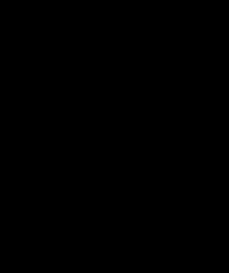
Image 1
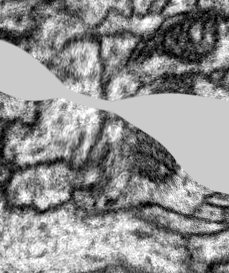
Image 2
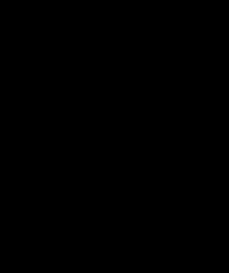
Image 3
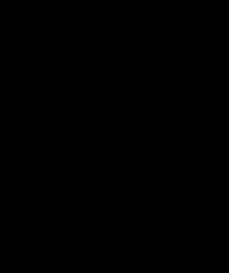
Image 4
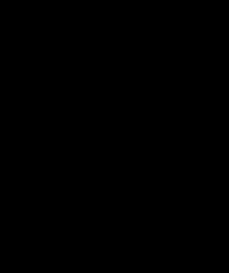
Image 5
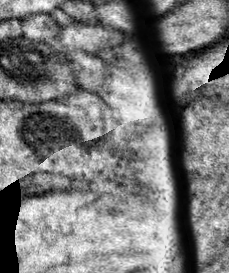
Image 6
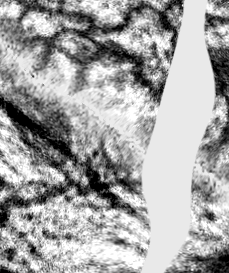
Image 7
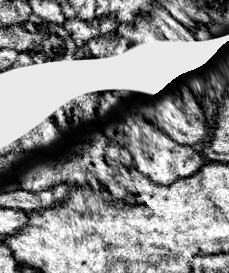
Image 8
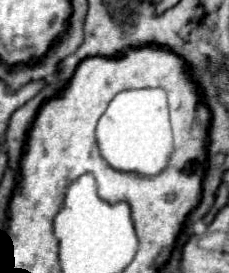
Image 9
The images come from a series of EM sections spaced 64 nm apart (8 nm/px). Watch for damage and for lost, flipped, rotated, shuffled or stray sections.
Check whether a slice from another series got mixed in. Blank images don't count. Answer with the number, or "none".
9

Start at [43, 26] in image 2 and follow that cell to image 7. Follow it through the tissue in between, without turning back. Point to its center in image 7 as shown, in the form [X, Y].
[150, 38]

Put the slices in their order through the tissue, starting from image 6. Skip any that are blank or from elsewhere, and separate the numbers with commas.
6, 7, 8, 2

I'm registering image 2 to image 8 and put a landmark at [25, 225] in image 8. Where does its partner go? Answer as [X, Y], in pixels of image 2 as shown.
[193, 250]

